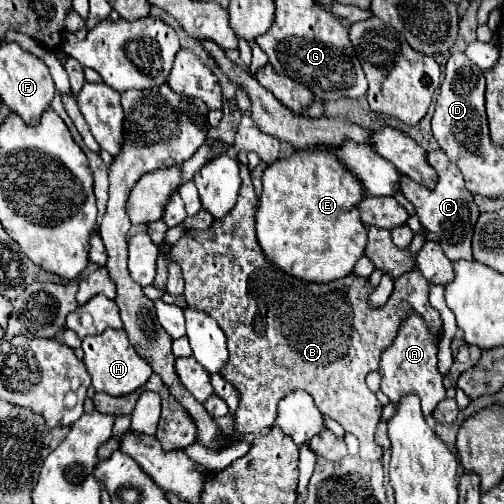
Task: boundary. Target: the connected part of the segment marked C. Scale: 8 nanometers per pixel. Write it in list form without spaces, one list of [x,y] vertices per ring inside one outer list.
[[[433,150],[427,152],[427,162],[435,168],[437,172],[437,188],[425,188],[421,184],[417,184],[415,180],[411,180],[409,176],[401,176],[401,192],[405,194],[405,198],[415,206],[415,212],[423,224],[425,230],[433,232],[439,236],[439,244],[443,248],[443,252],[455,262],[455,260],[471,260],[471,236],[473,236],[473,226],[479,218],[479,208],[473,202],[471,192],[465,188],[463,182],[463,174],[459,172],[459,168],[447,160],[447,154],[443,154],[441,150]]]

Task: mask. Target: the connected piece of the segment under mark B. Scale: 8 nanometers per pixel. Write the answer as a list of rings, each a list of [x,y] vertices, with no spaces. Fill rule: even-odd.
[[[239,162],[239,168],[241,168],[241,190],[239,190],[239,200],[235,208],[223,220],[215,220],[207,230],[187,230],[179,238],[179,242],[171,248],[169,254],[161,252],[157,258],[157,276],[153,286],[165,292],[167,268],[169,264],[177,264],[185,278],[187,306],[211,316],[227,336],[227,348],[229,348],[231,360],[221,374],[241,392],[241,402],[233,422],[231,444],[239,442],[239,438],[245,434],[251,434],[251,432],[257,434],[263,428],[273,426],[277,416],[277,402],[281,400],[281,396],[293,390],[305,390],[313,396],[317,408],[323,414],[339,422],[345,428],[345,432],[351,432],[357,436],[361,444],[359,456],[363,460],[379,460],[383,450],[375,444],[373,436],[379,424],[381,404],[375,398],[375,394],[367,388],[365,376],[377,370],[381,350],[391,346],[393,338],[397,336],[399,322],[405,318],[407,310],[413,308],[419,314],[423,314],[425,322],[435,332],[441,328],[441,316],[429,304],[429,284],[427,280],[423,280],[423,274],[419,270],[413,270],[395,282],[395,290],[383,308],[371,308],[367,304],[371,290],[365,278],[355,278],[353,274],[349,274],[329,284],[309,284],[293,276],[287,276],[277,266],[265,260],[255,240],[255,210],[259,206],[259,200],[253,192],[251,170],[241,162]]]

